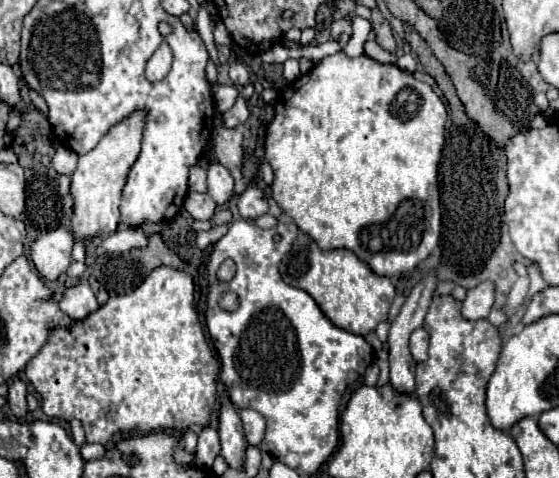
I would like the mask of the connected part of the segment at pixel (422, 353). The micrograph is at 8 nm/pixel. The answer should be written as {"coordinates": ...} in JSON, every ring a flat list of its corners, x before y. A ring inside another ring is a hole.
{"coordinates":[[416,329,410,335,410,353,414,361,426,361,426,351,428,351,428,333,424,329]]}

